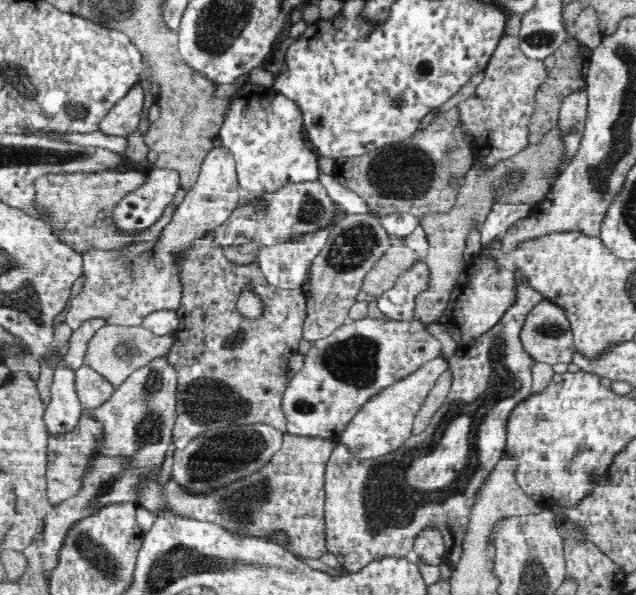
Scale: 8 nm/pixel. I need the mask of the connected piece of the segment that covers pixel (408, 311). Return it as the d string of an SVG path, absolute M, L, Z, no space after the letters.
M423 256L416 264L398 275L392 288L377 297L377 307L391 321L409 321L414 319L414 300L420 292L430 286L429 267Z

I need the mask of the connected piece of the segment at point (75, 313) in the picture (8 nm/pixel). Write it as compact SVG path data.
M226 147L213 148L206 156L201 167L198 180L180 205L175 208L170 222L160 231L155 241L140 241L114 250L88 249L81 254L83 261L84 282L82 290L70 302L65 322L74 330L82 326L82 322L92 318L103 318L102 324L115 324L116 326L141 326L142 320L156 310L176 311L180 308L182 300L182 287L177 278L178 252L192 246L194 240L205 238L214 228L232 214L233 209L241 204L241 191L236 173L235 159L232 152Z

